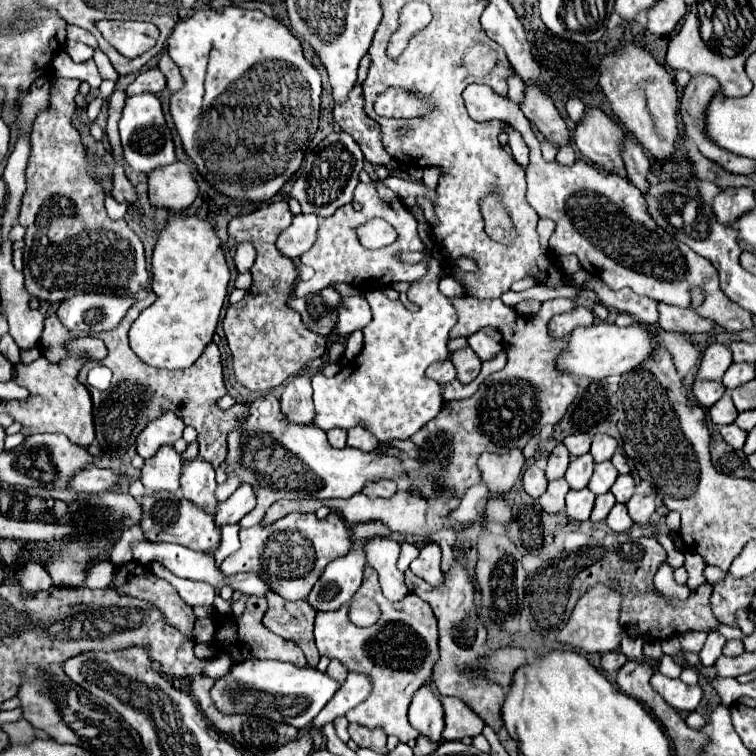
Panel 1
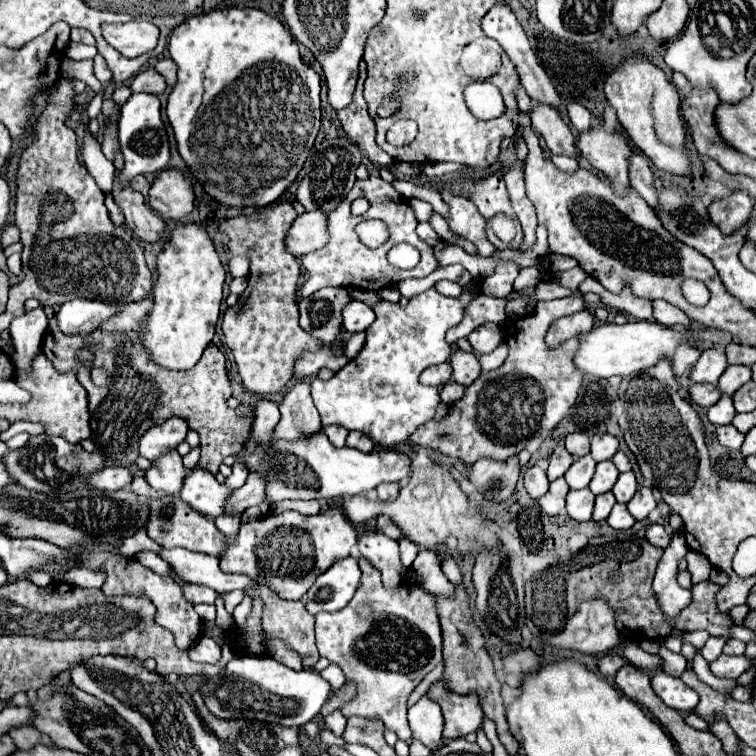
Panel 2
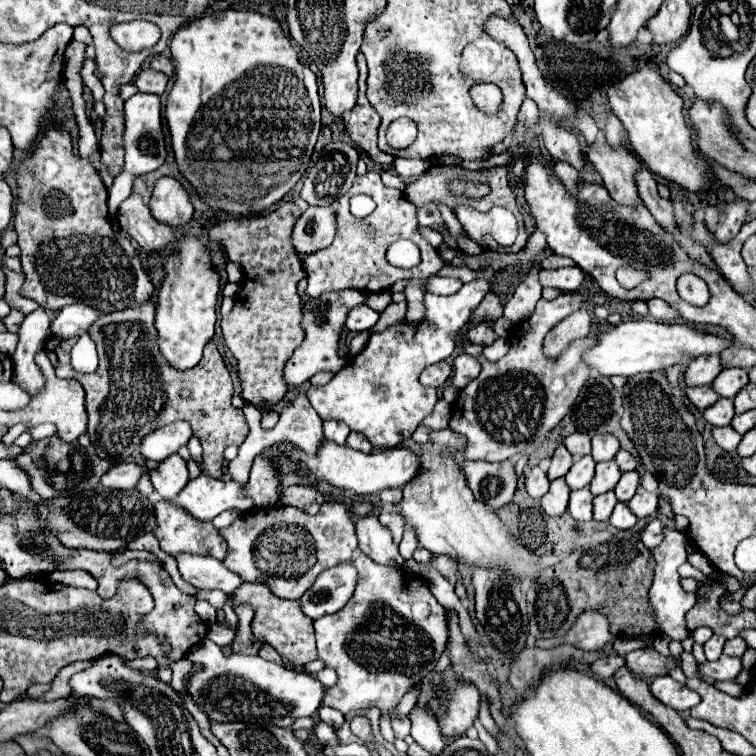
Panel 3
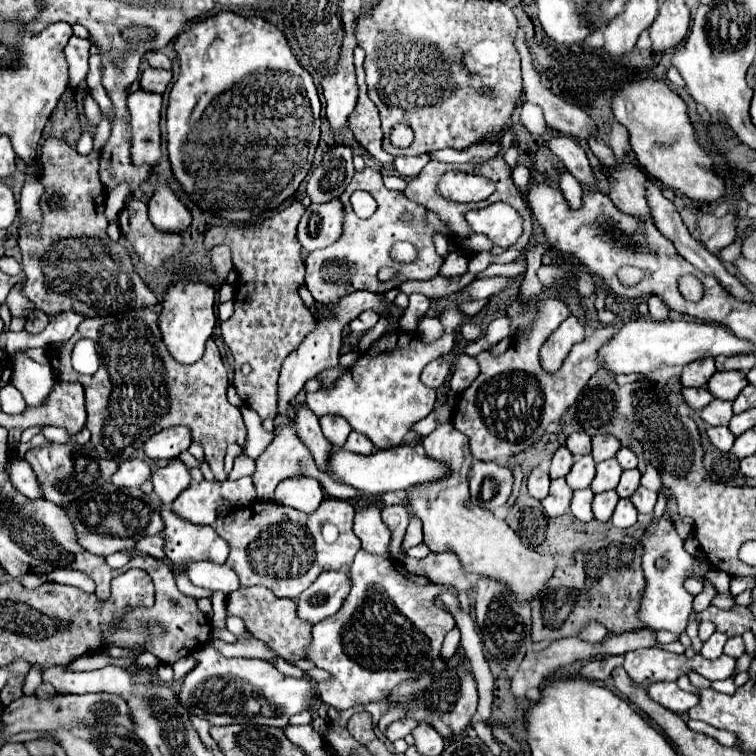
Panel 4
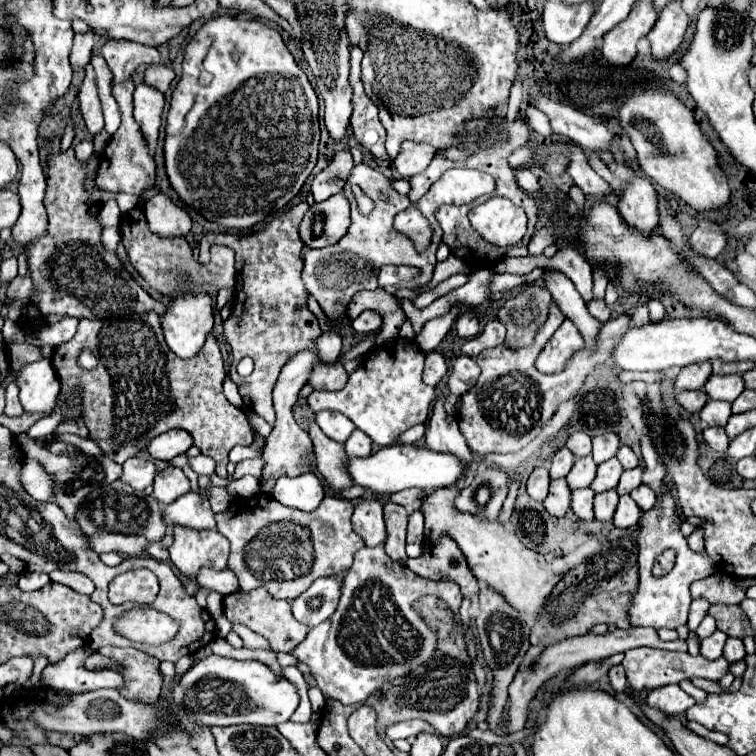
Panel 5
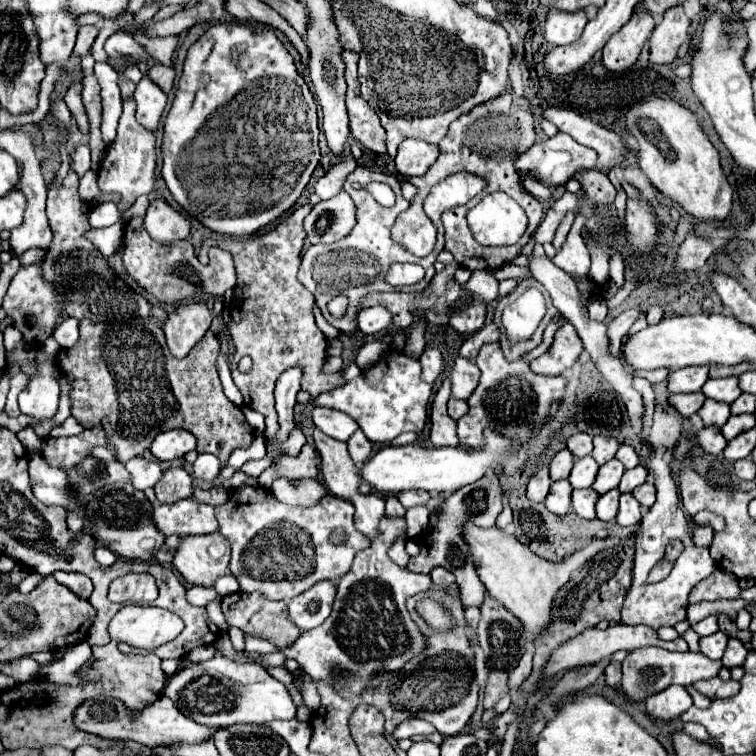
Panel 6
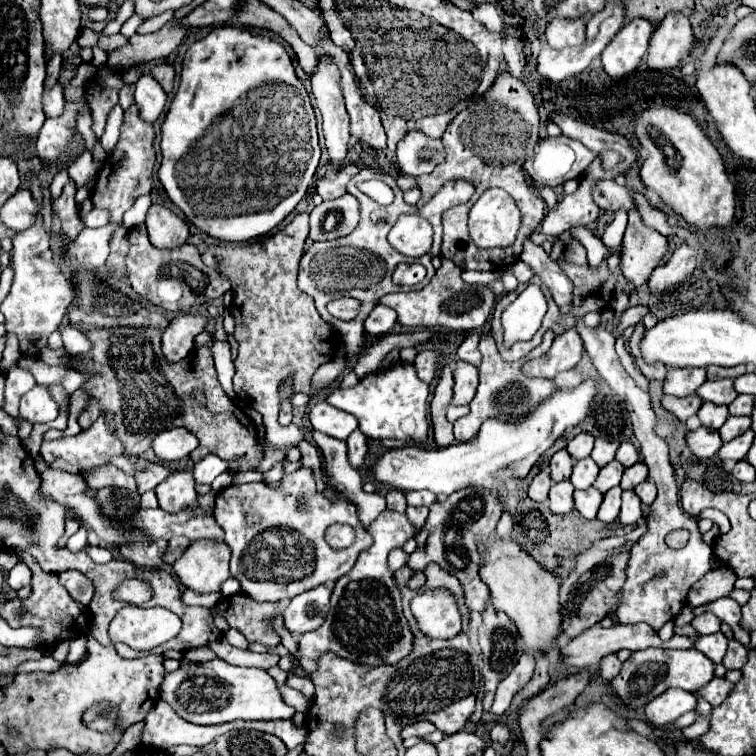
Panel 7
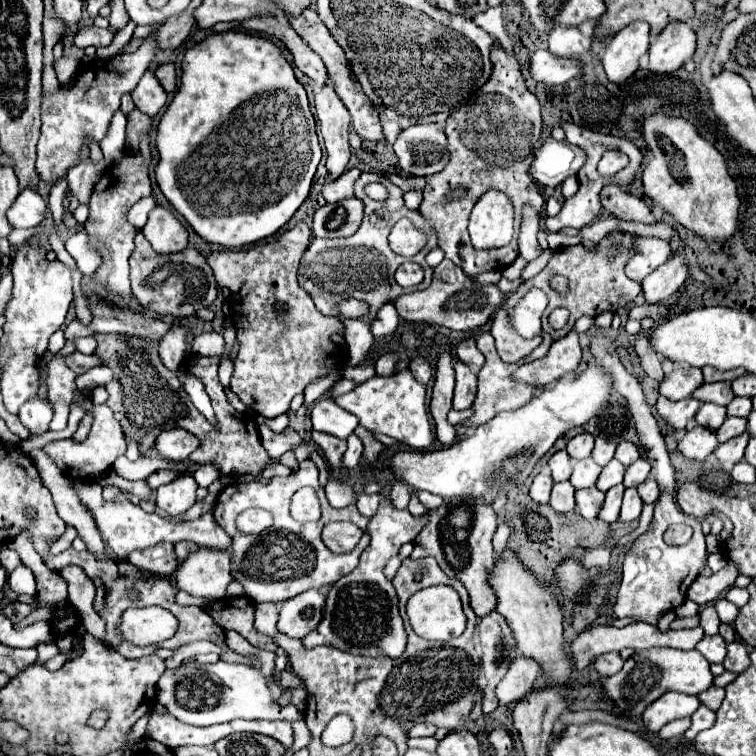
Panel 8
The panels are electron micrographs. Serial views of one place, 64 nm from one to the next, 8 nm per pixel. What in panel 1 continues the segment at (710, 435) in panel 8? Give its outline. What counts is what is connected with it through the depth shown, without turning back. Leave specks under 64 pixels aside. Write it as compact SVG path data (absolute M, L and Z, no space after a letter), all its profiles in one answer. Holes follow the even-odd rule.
M726 424L726 426L720 426L720 434L722 434L722 440L726 444L730 444L734 450L742 450L744 442L746 442L746 432L736 428L736 424Z

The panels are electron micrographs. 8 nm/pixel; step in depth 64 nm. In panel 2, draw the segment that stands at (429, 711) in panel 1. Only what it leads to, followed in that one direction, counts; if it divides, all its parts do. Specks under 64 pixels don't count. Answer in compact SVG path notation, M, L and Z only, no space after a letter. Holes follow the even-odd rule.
M422 696L410 710L408 710L408 722L412 728L412 736L420 740L430 750L438 750L442 746L442 712L436 702L432 702L428 696Z

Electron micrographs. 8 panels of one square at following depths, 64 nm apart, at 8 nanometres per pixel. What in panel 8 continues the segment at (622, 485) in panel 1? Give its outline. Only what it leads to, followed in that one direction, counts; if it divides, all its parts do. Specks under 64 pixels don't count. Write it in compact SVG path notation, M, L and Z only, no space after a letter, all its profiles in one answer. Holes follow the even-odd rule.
M638 458L634 464L630 464L626 468L626 476L624 476L624 486L638 486L642 484L650 474L650 464L644 458Z

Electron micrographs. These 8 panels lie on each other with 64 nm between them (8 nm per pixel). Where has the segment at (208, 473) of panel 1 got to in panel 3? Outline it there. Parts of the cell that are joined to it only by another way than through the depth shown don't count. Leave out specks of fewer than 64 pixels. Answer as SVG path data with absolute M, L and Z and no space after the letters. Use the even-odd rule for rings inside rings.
M204 474L184 486L176 498L176 504L202 522L212 522L220 512L228 508L240 512L254 508L252 498L244 496L244 484L238 484L234 480L214 480Z

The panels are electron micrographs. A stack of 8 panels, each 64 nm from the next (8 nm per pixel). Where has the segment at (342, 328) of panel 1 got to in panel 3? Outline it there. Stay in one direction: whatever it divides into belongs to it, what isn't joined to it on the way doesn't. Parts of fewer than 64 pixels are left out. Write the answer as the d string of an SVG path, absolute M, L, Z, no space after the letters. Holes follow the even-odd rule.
M358 306L358 308L350 310L346 326L352 332L364 332L364 330L370 330L376 322L378 322L378 312L374 312L368 306Z

